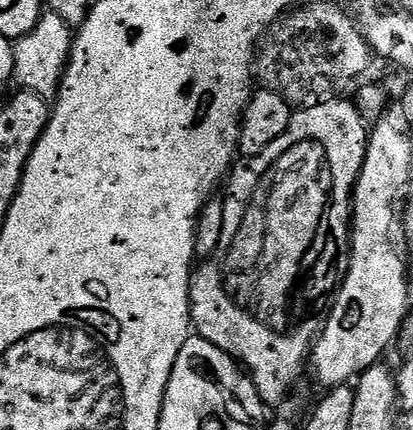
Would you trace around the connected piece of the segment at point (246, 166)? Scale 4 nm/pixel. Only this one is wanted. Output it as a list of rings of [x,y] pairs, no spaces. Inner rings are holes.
[[[334,96],[327,102],[320,102],[314,106],[306,105],[298,109],[291,121],[287,124],[287,132],[275,140],[275,144],[267,144],[263,152],[259,152],[250,158],[242,157],[240,161],[232,167],[231,173],[227,178],[227,187],[229,191],[223,194],[225,211],[223,212],[223,244],[231,244],[231,238],[235,238],[243,208],[247,198],[251,196],[257,178],[265,172],[265,168],[275,160],[285,148],[289,148],[293,142],[299,142],[303,138],[321,138],[329,152],[331,152],[331,164],[337,180],[337,196],[331,212],[331,222],[337,228],[337,236],[341,242],[341,252],[349,252],[351,249],[351,207],[353,204],[353,187],[357,184],[357,177],[361,175],[361,169],[365,163],[365,149],[369,146],[370,131],[365,130],[367,126],[366,119],[362,118],[361,111],[357,109],[352,101],[344,102],[341,96]]]

